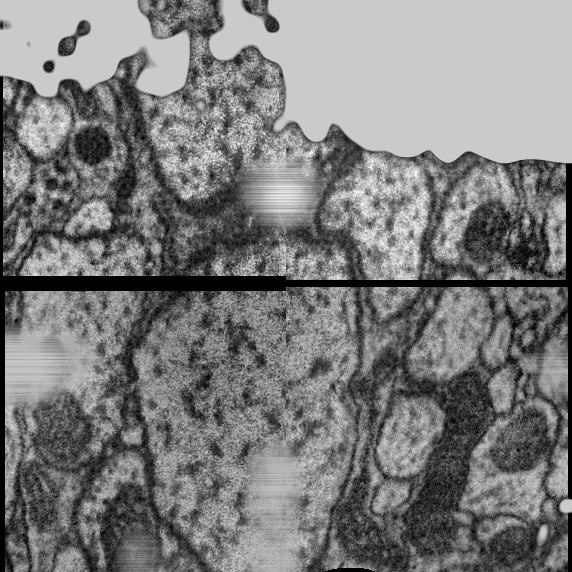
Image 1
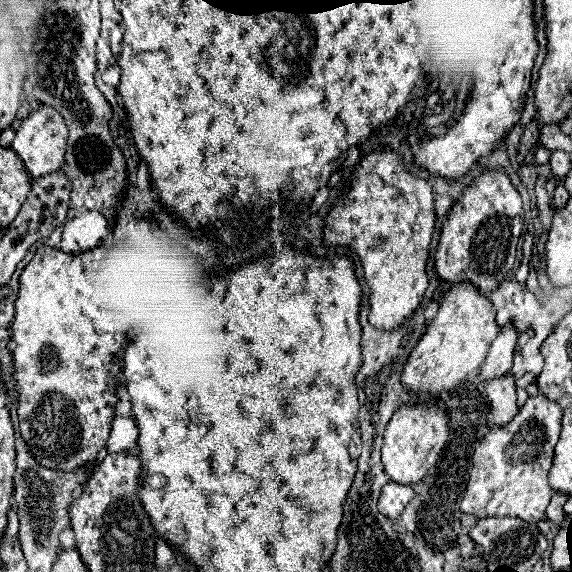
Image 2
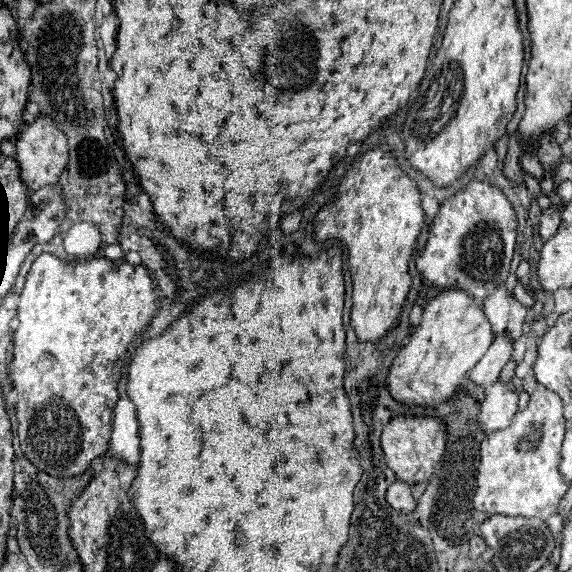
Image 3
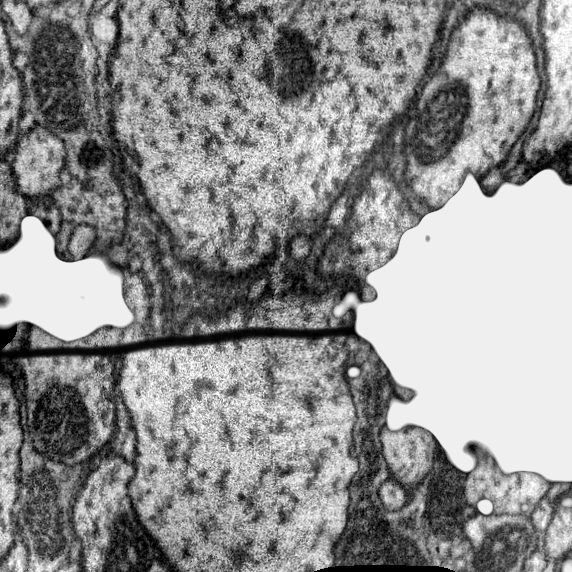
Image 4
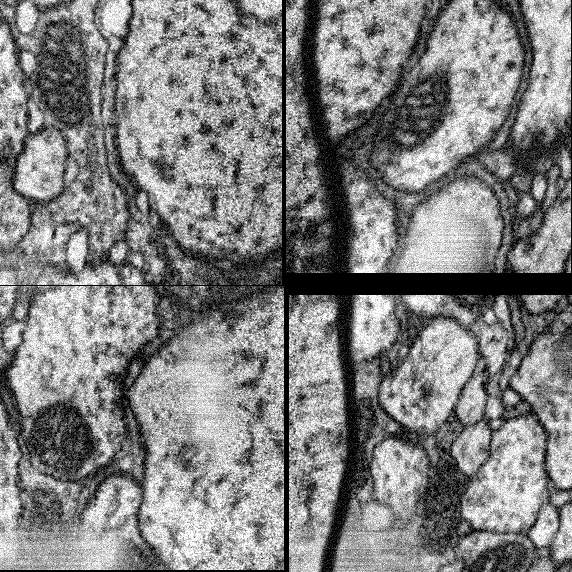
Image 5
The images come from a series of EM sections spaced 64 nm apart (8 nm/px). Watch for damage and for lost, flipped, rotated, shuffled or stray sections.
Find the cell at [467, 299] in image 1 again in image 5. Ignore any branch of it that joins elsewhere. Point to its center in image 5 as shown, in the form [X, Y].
[422, 395]

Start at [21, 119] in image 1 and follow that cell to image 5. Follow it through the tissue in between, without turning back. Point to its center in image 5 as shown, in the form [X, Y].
[40, 170]

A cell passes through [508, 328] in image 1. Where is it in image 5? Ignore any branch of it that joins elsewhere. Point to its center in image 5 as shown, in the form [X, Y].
[471, 408]

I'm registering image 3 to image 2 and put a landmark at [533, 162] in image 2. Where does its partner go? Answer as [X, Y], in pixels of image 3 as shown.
[525, 168]

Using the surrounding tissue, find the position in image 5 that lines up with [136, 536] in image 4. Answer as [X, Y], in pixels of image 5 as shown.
[146, 544]

